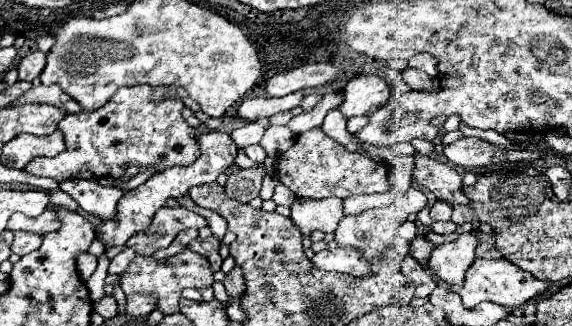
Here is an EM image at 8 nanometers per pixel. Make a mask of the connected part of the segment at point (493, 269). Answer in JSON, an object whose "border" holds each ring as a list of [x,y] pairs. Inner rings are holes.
{"border":[[[476,258],[474,264],[468,268],[466,272],[466,282],[462,286],[450,286],[450,290],[454,290],[460,298],[462,298],[462,304],[464,308],[474,308],[478,302],[482,300],[490,300],[490,302],[496,302],[504,308],[520,308],[524,302],[540,296],[542,292],[546,292],[550,286],[548,280],[540,280],[540,278],[534,278],[532,274],[520,270],[518,266],[514,266],[512,262],[504,260],[504,258],[490,258],[490,260],[484,260],[484,258]]]}

